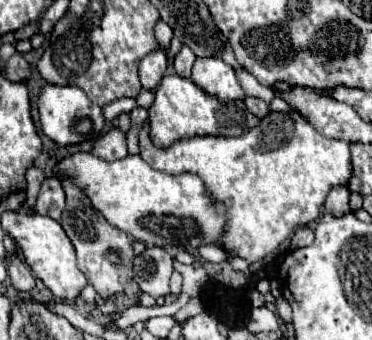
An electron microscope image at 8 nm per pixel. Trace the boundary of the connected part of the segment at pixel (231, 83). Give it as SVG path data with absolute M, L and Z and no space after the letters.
M217 57L197 59L197 63L193 65L191 79L205 93L217 97L219 101L235 101L245 97L235 69Z

